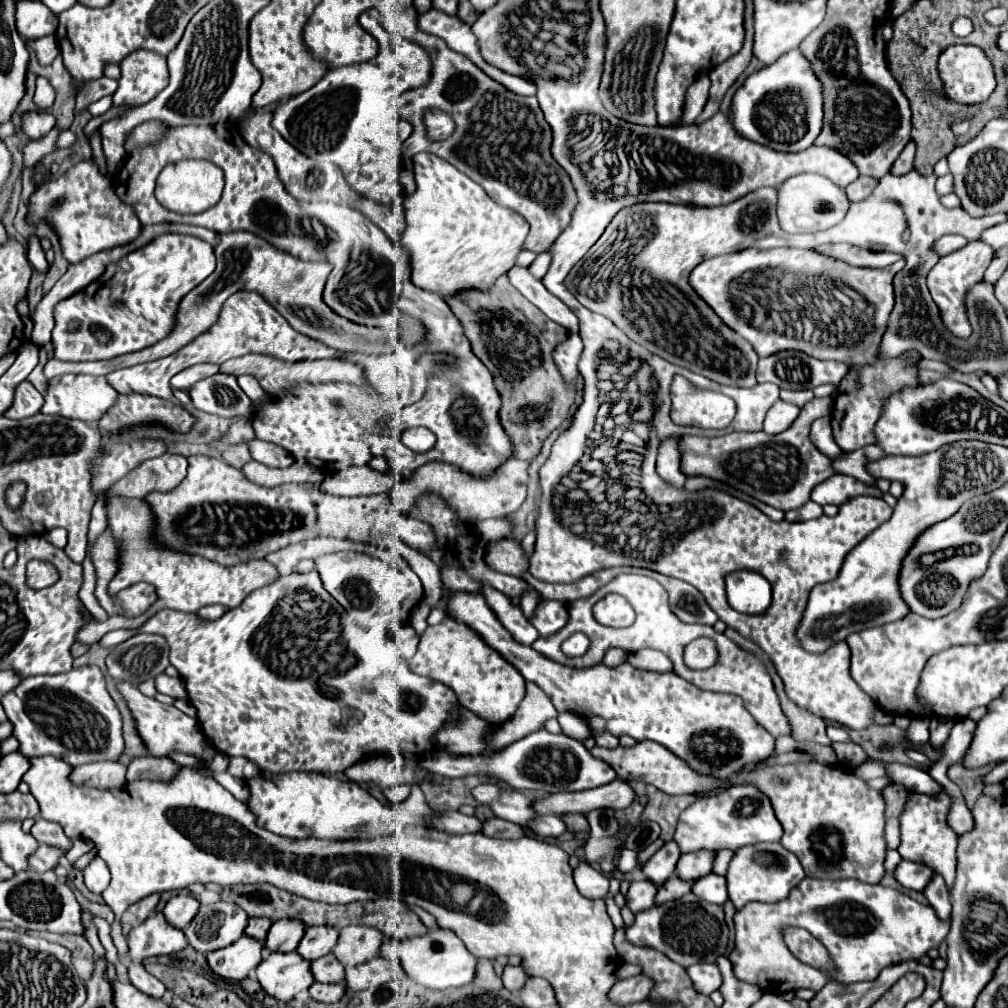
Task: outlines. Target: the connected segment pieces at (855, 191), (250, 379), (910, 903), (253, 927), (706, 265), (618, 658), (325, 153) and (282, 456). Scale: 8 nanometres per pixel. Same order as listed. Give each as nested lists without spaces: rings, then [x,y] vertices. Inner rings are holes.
[[[859,176],[853,184],[849,184],[849,186],[845,188],[845,192],[847,192],[847,196],[849,196],[851,202],[861,202],[861,200],[865,200],[865,198],[875,190],[877,182],[879,182],[879,180],[873,180],[873,178],[869,178],[869,176]]]
[[[243,374],[243,376],[239,376],[237,378],[237,382],[239,382],[239,386],[243,388],[243,392],[255,402],[255,400],[259,400],[259,398],[263,398],[263,388],[259,386],[259,382],[257,382],[257,378],[255,376],[249,376],[249,374]]]
[[[803,878],[783,904],[747,904],[747,908],[737,910],[735,950],[729,960],[737,980],[757,984],[763,992],[785,994],[801,988],[819,992],[831,980],[839,984],[871,982],[891,964],[925,956],[927,950],[945,940],[947,928],[949,922],[941,922],[931,906],[919,904],[895,888],[865,884],[855,878]],[[781,926],[799,926],[813,934],[825,946],[835,968],[813,968],[791,956],[781,940]]]
[[[255,916],[255,918],[249,918],[249,924],[247,924],[247,936],[253,936],[257,940],[265,940],[267,936],[267,930],[271,928],[271,920],[269,918],[263,918],[263,916]]]
[[[773,248],[733,252],[705,260],[690,274],[689,283],[698,295],[715,308],[729,328],[737,330],[753,344],[759,356],[771,356],[781,350],[799,350],[817,360],[837,360],[859,368],[859,386],[853,392],[839,394],[833,404],[833,438],[841,450],[851,452],[875,440],[875,422],[881,418],[885,400],[903,388],[919,386],[917,358],[881,360],[881,338],[895,304],[893,278],[905,266],[903,260],[893,266],[873,270],[855,268],[843,260],[821,256],[813,250]],[[843,286],[871,300],[873,308],[847,304]]]
[[[611,648],[611,650],[607,650],[603,664],[607,664],[609,668],[615,668],[615,666],[623,664],[625,660],[627,660],[627,652],[623,652],[623,650],[619,650],[619,648]]]
[[[377,10],[363,12],[359,22],[369,34],[375,34],[379,44],[377,56],[371,62],[331,68],[313,88],[289,98],[287,104],[279,104],[271,126],[299,152],[337,164],[349,186],[361,196],[391,204],[391,190],[399,182],[403,152],[403,140],[397,134],[397,96],[391,96],[391,80],[393,84],[397,80],[401,92],[427,84],[431,78],[431,58],[419,44],[389,34],[381,26]]]
[[[257,438],[251,440],[249,450],[257,462],[261,462],[269,468],[289,468],[295,462],[293,456],[289,452],[285,452],[283,448],[275,446],[275,444],[267,444],[267,442],[257,440]]]

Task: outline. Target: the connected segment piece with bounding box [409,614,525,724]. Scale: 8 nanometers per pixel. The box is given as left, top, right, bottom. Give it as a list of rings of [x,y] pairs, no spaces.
[[[449,614],[441,624],[429,626],[423,632],[419,650],[411,658],[409,668],[415,674],[427,676],[453,688],[463,708],[493,724],[507,722],[525,698],[523,676],[507,660],[503,660],[499,652],[487,646],[485,640],[481,640],[481,636],[473,628],[457,622]]]

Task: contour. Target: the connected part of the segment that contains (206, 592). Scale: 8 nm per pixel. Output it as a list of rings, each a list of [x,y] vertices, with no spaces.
[[[111,498],[107,522],[109,522],[109,528],[113,530],[113,536],[121,540],[121,556],[119,556],[121,568],[115,574],[115,580],[111,580],[111,584],[109,584],[109,593],[114,596],[119,591],[133,586],[135,582],[149,582],[157,590],[157,602],[147,612],[143,612],[141,616],[135,616],[135,618],[115,616],[105,622],[95,622],[95,618],[91,618],[77,636],[77,640],[83,644],[97,644],[101,640],[101,636],[105,636],[111,630],[139,628],[139,624],[143,624],[143,620],[151,618],[153,614],[157,614],[163,608],[173,608],[173,610],[183,610],[183,612],[197,612],[199,608],[203,608],[207,604],[223,604],[223,606],[235,608],[253,590],[271,584],[279,576],[275,566],[269,564],[267,560],[261,560],[261,562],[251,560],[247,564],[237,564],[235,568],[223,568],[221,564],[203,560],[201,556],[183,556],[179,552],[163,550],[161,546],[157,546],[151,540],[153,514],[151,514],[151,508],[139,498],[135,498],[135,500]]]

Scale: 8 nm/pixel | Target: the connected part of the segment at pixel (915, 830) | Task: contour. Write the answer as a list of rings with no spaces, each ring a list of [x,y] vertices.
[[[913,792],[899,820],[901,822],[901,846],[897,848],[903,860],[927,864],[933,870],[937,870],[947,880],[947,888],[951,888],[951,882],[955,880],[955,864],[957,864],[957,858],[955,858],[957,834],[947,824],[949,806],[951,806],[951,798],[945,792],[941,792],[937,798]]]

